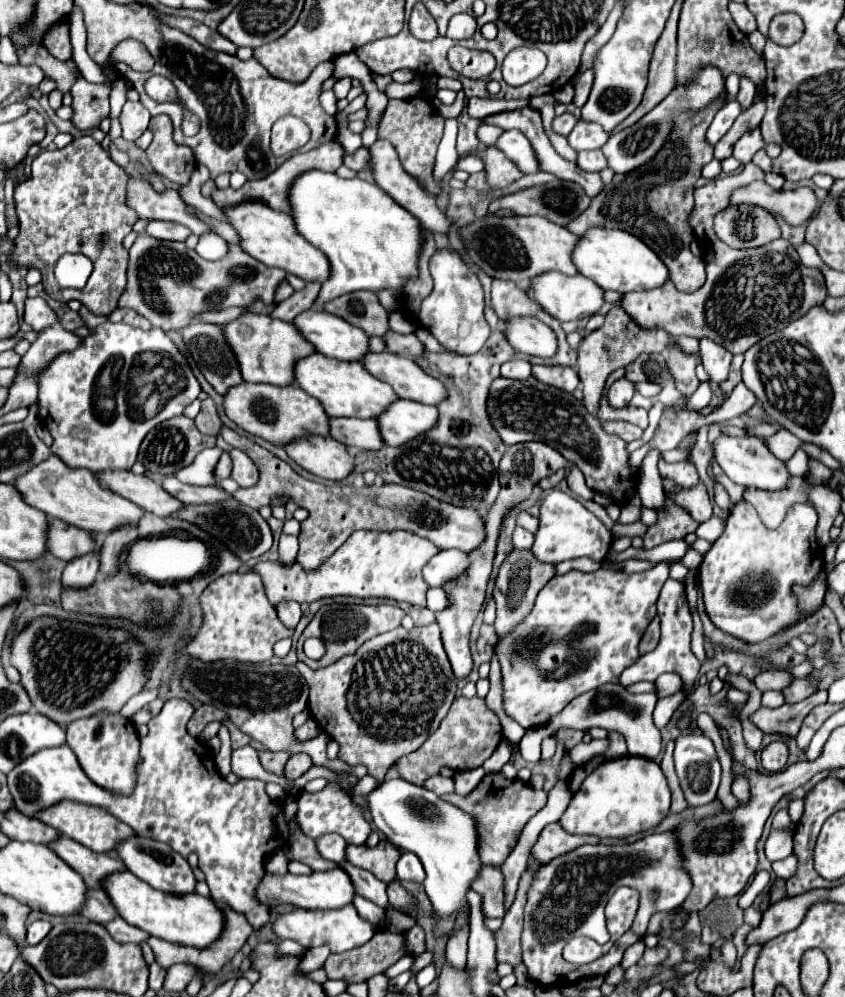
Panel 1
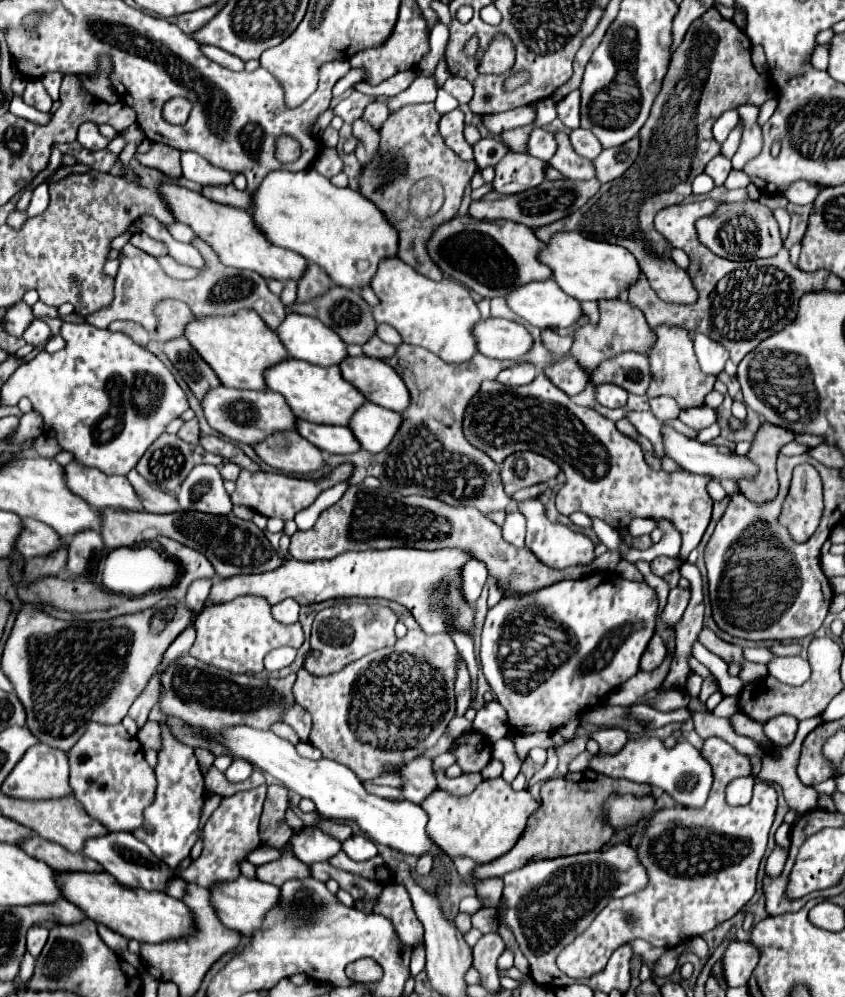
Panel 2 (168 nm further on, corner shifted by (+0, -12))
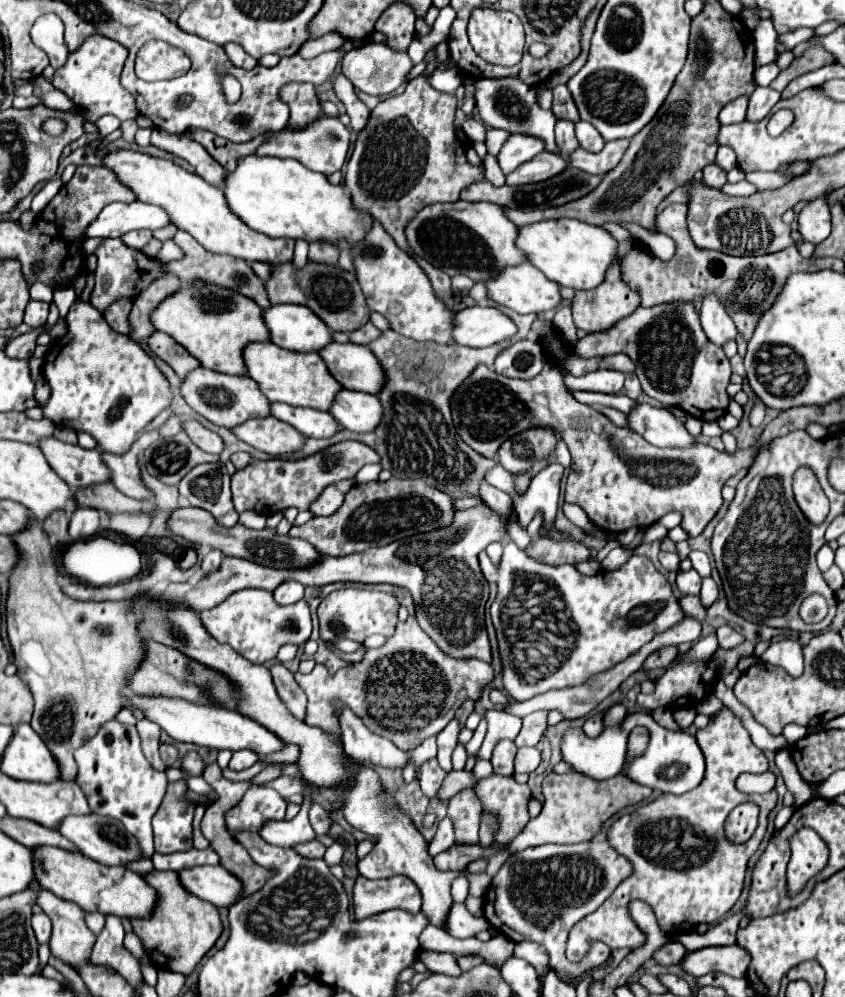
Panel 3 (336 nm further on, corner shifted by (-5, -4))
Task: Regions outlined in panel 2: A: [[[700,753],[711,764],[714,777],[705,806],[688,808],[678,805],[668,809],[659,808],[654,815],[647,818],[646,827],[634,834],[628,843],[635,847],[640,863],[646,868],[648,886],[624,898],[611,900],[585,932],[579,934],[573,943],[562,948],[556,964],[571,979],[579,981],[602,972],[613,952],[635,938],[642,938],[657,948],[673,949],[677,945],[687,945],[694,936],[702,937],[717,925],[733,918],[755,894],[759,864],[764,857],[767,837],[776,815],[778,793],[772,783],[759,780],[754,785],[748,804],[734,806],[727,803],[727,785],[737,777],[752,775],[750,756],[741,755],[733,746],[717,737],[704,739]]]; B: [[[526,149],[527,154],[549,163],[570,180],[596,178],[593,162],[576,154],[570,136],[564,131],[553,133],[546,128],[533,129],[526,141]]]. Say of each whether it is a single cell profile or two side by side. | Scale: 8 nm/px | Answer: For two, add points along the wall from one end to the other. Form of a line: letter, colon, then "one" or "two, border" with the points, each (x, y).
A: one
B: two, border (554, 133), (557, 146), (548, 162)

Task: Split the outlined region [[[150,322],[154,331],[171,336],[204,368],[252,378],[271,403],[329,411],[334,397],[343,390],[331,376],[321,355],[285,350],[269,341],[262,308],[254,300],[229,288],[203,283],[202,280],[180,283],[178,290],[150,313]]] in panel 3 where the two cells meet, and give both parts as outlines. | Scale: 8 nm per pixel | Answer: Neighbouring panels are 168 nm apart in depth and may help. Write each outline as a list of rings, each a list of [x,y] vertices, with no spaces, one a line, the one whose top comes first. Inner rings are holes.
[[[198,280],[193,283],[180,283],[173,295],[167,296],[158,307],[150,313],[150,322],[154,331],[165,332],[168,336],[183,346],[187,355],[193,356],[204,368],[230,375],[246,375],[246,367],[242,351],[250,342],[269,341],[269,332],[262,318],[262,308],[254,300],[231,291],[229,288],[218,287],[217,284],[203,283]]]
[[[260,341],[246,344],[242,355],[246,375],[258,384],[258,389],[271,403],[329,411],[334,397],[343,390],[316,352],[295,352],[279,348],[271,341]]]

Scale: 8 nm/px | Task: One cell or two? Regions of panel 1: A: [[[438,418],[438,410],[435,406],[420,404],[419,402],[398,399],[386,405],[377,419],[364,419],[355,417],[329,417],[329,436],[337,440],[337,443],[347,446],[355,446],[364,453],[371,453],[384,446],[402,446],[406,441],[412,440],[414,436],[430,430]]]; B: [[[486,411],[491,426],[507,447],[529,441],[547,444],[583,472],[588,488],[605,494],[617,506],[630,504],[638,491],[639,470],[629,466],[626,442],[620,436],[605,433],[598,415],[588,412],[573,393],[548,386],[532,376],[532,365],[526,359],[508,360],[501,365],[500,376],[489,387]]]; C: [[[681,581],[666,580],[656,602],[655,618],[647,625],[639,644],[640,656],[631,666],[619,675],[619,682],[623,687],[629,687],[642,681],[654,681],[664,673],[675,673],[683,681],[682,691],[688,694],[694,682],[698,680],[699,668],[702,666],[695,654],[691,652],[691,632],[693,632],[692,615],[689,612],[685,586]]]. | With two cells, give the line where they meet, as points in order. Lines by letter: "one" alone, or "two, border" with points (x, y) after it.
A: two, border (376, 419), (380, 439), (385, 445)
B: two, border (500, 376), (511, 379), (525, 379), (529, 375), (531, 376)
C: two, border (657, 614), (659, 619), (658, 643), (653, 649), (640, 655)

